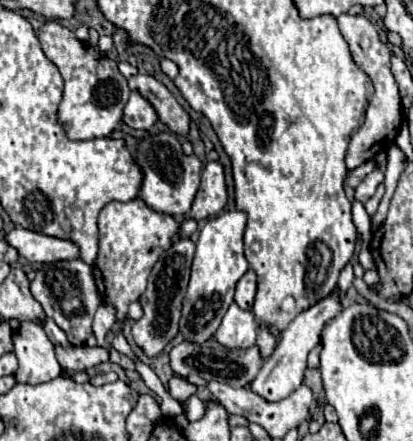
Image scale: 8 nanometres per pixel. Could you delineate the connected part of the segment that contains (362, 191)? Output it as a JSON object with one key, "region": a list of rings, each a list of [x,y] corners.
{"region":[[[386,160],[385,163],[378,163],[375,171],[369,173],[357,187],[355,187],[355,199],[365,203],[369,197],[373,197],[377,185],[384,180],[384,174],[386,169]]]}

